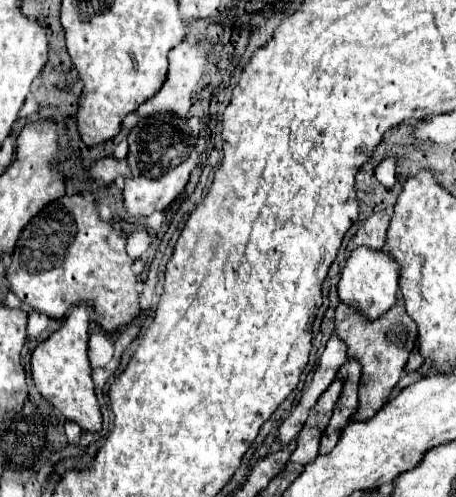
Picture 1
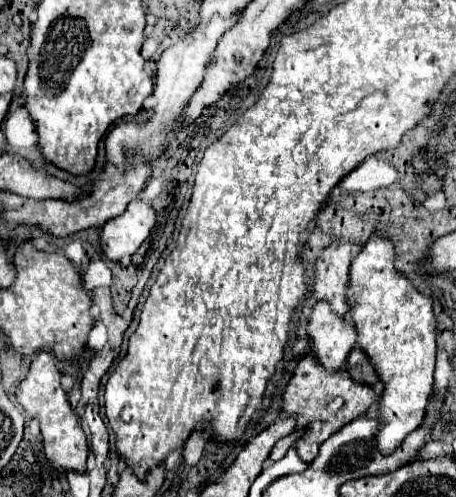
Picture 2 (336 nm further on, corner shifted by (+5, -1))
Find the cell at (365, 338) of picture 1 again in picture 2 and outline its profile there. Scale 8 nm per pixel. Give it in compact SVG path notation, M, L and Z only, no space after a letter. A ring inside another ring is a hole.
M308 354L298 362L290 382L284 388L282 400L284 400L282 402L284 416L296 416L296 428L306 430L304 436L298 438L296 452L298 452L300 460L310 464L316 458L320 444L326 438L330 438L334 432L338 432L342 426L346 426L348 422L364 416L366 410L378 400L378 396L368 384L352 382L352 378L346 370L338 370L336 374L326 372L316 362L316 358L312 354Z

